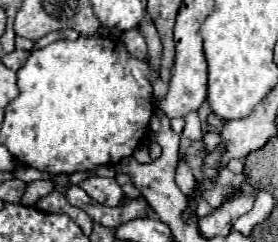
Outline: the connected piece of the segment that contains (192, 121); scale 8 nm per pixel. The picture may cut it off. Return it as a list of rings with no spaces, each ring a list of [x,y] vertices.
[[[190,112],[184,118],[185,126],[183,134],[185,137],[193,141],[202,141],[203,132],[201,130],[201,120],[197,112]]]

